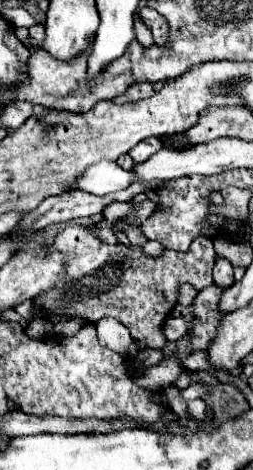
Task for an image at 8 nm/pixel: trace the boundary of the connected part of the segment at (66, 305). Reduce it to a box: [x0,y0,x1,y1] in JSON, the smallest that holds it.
[34,225,216,349]

